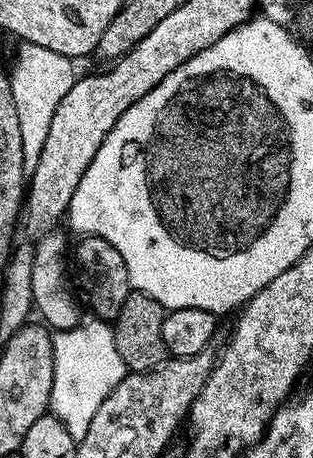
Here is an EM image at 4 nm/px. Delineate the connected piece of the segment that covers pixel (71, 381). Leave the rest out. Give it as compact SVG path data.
M104 319L89 320L71 330L58 331L52 337L54 378L49 408L65 424L65 428L69 428L69 434L76 440L89 432L89 421L93 420L94 413L127 373L117 350L112 325Z

